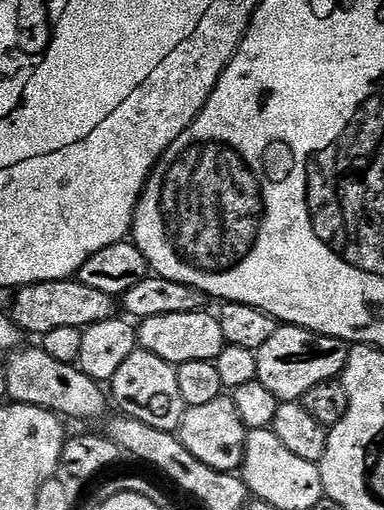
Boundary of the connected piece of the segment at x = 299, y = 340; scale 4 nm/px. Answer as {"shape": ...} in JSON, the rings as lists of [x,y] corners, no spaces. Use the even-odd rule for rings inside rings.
{"shape":[[[279,325],[278,331],[257,350],[257,381],[278,397],[279,403],[296,402],[303,398],[308,388],[321,382],[335,381],[348,364],[350,346],[344,340],[314,334],[299,326]]]}

